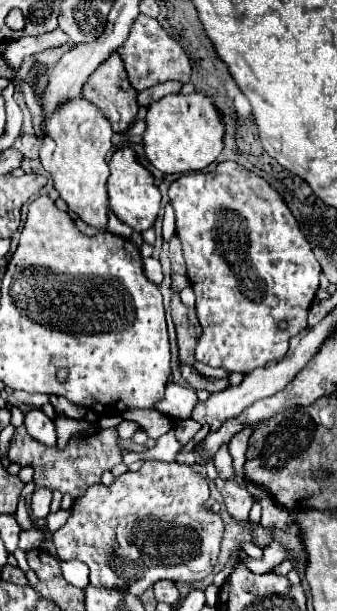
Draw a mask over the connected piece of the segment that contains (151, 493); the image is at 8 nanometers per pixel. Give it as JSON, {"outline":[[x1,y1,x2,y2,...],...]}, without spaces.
{"outline":[[147,461,139,471,127,471,117,477,113,485,91,485,77,505,69,521,55,533,47,535,55,541,59,559,79,559,89,567,89,585,103,589,123,589,127,593,143,595,153,583,161,579,197,583,211,575,219,557,223,537,223,519,207,507,209,483,187,463]]}

